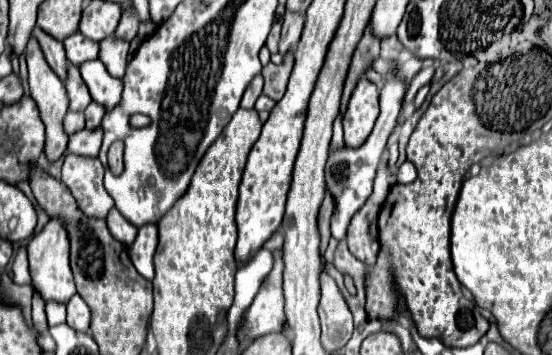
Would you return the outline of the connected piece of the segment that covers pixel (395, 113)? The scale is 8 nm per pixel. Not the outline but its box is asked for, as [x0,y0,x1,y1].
[325,78,405,240]

